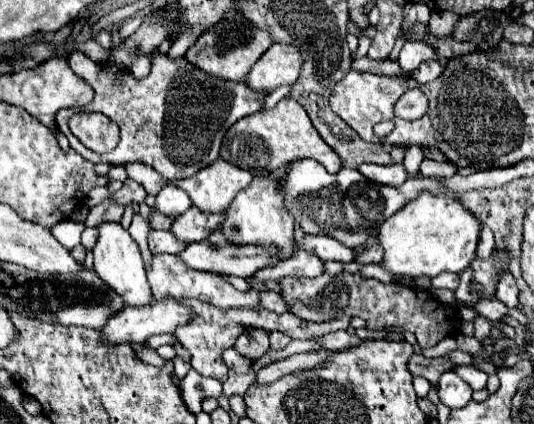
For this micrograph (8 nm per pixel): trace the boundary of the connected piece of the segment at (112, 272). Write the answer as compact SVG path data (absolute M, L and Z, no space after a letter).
M103 223L99 227L99 239L93 253L95 253L95 265L93 265L95 273L103 279L105 285L109 285L117 295L123 297L125 307L143 307L153 303L139 247L131 239L131 235L121 227L121 223Z

